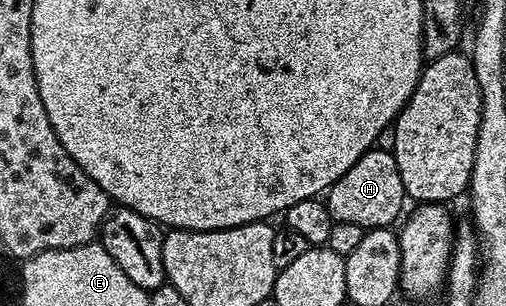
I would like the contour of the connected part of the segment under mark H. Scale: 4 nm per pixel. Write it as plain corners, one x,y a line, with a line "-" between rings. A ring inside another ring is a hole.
371,148
325,193
326,208
334,221
356,222
364,229
391,227
403,215
402,203
408,197
404,182
400,182
400,166
396,166
393,151

